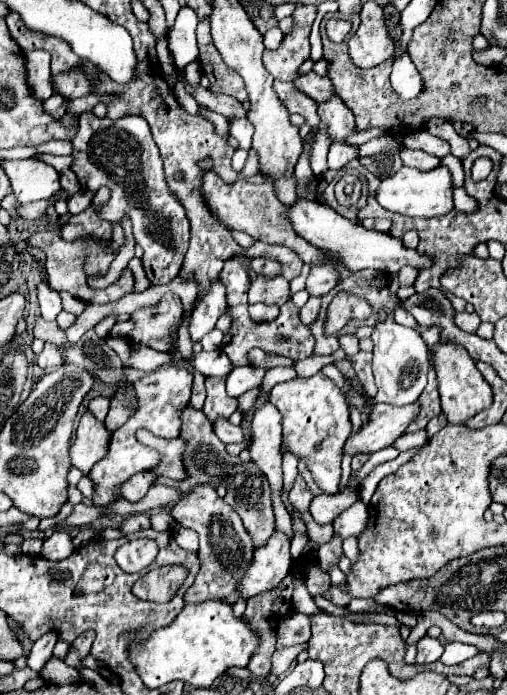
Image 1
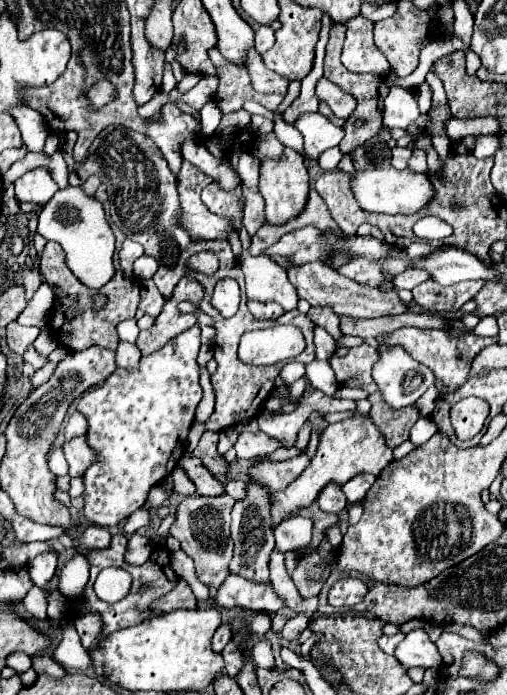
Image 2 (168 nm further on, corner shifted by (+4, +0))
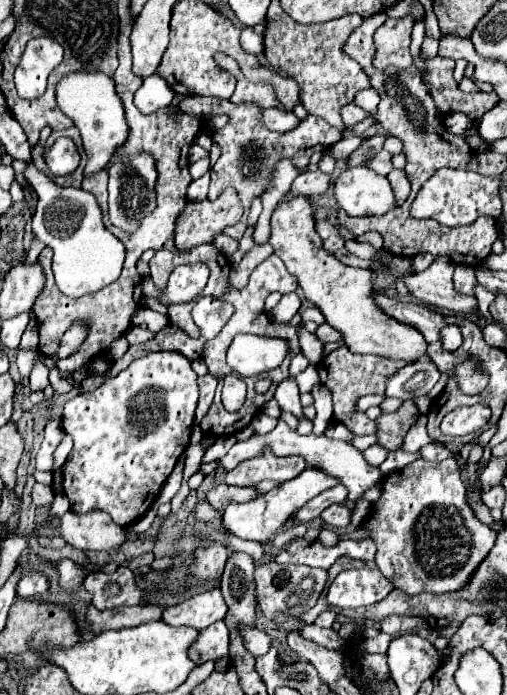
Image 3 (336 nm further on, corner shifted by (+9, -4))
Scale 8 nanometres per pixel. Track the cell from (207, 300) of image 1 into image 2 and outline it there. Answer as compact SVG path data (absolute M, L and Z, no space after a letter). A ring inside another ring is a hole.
M191 328L179 334L175 340L167 342L161 350L141 358L139 366L133 370L117 368L103 384L87 390L77 412L87 418L87 444L95 452L95 462L83 472L83 514L97 526L113 528L125 520L131 512L141 508L153 486L161 484L175 468L183 452L187 450L187 434L195 420L195 408L201 402L199 386L199 366L197 354L201 346L199 328Z

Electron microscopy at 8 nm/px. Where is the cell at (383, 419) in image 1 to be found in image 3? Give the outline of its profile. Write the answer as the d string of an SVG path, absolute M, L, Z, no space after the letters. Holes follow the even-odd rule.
M306 468L302 474L298 474L296 478L282 482L280 486L276 486L274 490L258 496L258 500L248 500L246 504L228 504L224 514L222 514L222 522L224 528L232 534L236 534L238 538L244 540L258 540L262 544L266 544L280 528L284 528L294 512L298 508L302 508L302 504L310 502L314 496L318 496L320 492L338 486L338 480L334 480L332 476L326 476L324 472L318 472L318 468Z

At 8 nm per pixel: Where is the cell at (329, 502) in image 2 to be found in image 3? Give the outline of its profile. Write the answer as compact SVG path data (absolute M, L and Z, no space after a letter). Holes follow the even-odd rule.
M328 506L320 518L324 520L324 524L334 526L334 528L346 528L350 522L350 508L348 506Z

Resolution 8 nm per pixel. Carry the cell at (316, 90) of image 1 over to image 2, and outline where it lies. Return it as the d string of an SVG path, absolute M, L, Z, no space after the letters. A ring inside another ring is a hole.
M321 78L317 82L317 98L325 100L333 110L333 114L339 118L349 118L357 106L355 96L351 96L349 92L343 92L337 84L333 84L327 78Z

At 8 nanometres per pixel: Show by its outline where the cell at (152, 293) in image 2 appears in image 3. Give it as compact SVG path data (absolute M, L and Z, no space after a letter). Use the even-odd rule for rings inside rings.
M204 262L176 266L164 290L156 288L156 284L150 278L146 278L142 284L142 298L156 298L164 306L190 302L204 290L208 278L210 278L210 268Z

